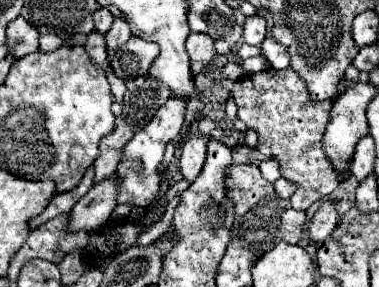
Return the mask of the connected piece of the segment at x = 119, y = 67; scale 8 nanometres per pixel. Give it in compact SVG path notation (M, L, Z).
M131 36L125 42L125 48L117 50L117 54L113 54L111 66L113 66L115 74L123 80L137 78L137 76L147 76L147 70L149 70L151 62L157 54L159 54L157 44Z

